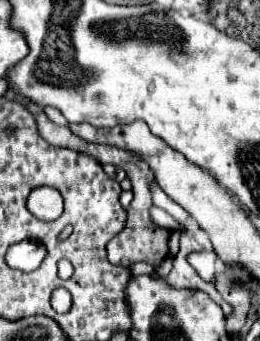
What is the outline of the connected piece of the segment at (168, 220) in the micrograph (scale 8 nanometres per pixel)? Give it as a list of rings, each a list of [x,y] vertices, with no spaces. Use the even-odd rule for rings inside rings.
[[[152,207],[152,219],[154,223],[158,223],[160,227],[170,227],[170,229],[181,232],[185,227],[176,221],[174,217],[170,217],[166,211],[158,209],[158,207]]]

